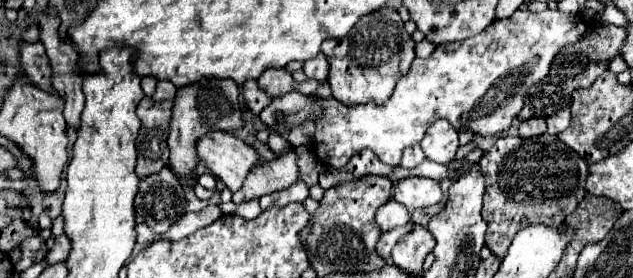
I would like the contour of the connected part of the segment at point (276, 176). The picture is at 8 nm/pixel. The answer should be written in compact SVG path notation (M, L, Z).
M272 133L268 139L268 145L274 153L278 153L278 159L264 161L264 167L260 167L260 171L252 171L244 187L232 195L234 203L260 199L262 195L280 191L298 181L296 153L294 149L290 149L290 143L284 141L284 137Z

